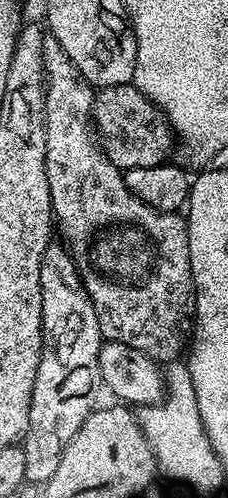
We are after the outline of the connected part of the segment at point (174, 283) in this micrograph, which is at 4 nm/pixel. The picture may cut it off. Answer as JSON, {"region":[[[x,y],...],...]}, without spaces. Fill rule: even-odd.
{"region":[[[43,41],[42,71],[46,73],[46,175],[57,229],[60,234],[62,230],[63,240],[74,246],[80,282],[98,310],[98,322],[102,325],[103,335],[112,336],[113,341],[128,344],[155,360],[177,359],[180,355],[178,353],[187,349],[188,335],[194,328],[194,277],[186,219],[181,213],[154,210],[141,202],[127,188],[123,171],[106,159],[105,152],[92,133],[96,90],[80,69],[79,63],[75,62],[62,51],[60,43]]]}

